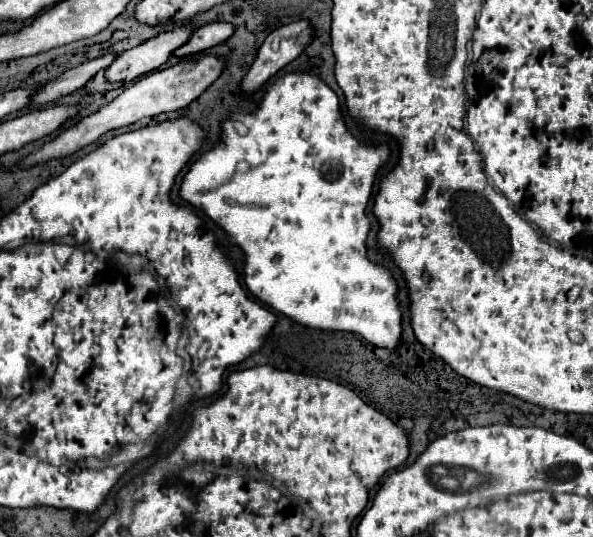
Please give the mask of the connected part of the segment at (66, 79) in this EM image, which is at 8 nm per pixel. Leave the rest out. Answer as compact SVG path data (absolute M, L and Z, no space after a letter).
M104 54L104 58L94 58L92 62L84 62L84 66L66 70L60 78L48 82L48 84L44 86L44 90L40 90L40 92L34 96L34 100L32 100L30 106L54 102L54 100L58 100L60 96L66 96L66 94L70 94L70 92L86 86L88 80L94 78L94 74L96 74L98 70L108 68L116 58L118 58L118 54Z

